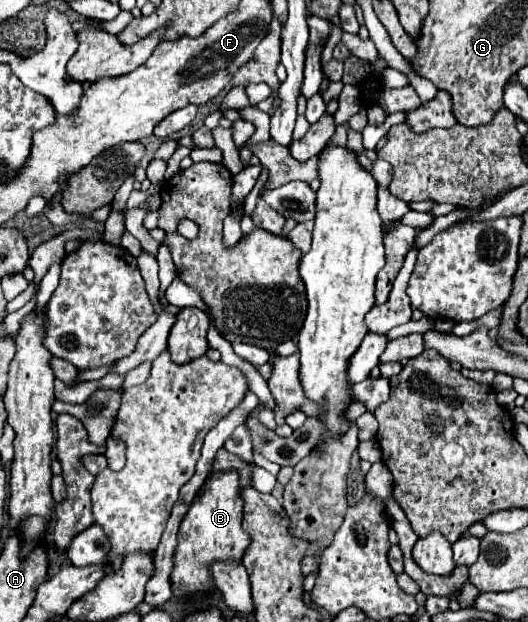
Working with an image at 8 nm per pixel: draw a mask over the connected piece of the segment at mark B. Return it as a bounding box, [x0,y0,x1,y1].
[171,470,249,594]

